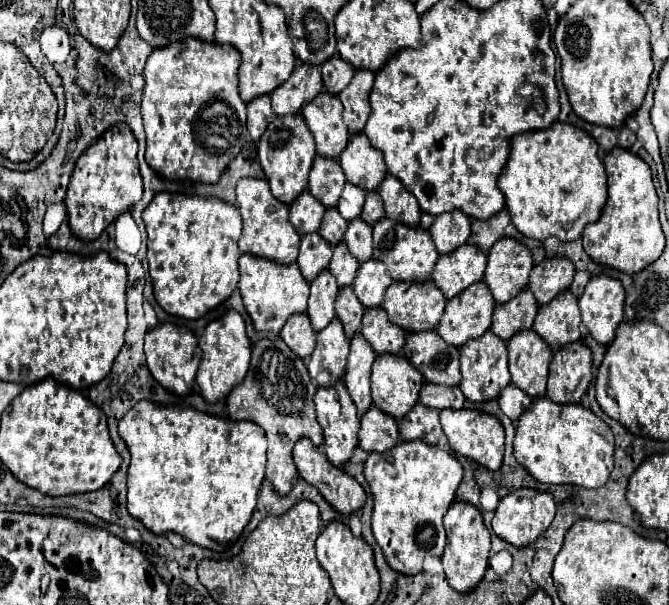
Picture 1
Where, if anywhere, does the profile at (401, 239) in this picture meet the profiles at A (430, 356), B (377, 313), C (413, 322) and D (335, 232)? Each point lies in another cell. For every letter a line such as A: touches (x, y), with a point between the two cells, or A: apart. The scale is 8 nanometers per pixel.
A: apart
B: apart
C: touches (411, 281)
D: apart

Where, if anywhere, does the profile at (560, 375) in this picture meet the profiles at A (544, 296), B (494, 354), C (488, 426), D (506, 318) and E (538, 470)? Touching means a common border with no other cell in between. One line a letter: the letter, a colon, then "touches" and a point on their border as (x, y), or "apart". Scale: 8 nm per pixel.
A: apart
B: apart
C: apart
D: apart
E: touches (559, 403)

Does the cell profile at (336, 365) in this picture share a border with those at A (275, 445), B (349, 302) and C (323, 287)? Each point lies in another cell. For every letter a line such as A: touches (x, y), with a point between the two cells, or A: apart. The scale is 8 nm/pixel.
A: touches (309, 374)
B: touches (342, 327)
C: touches (326, 326)

